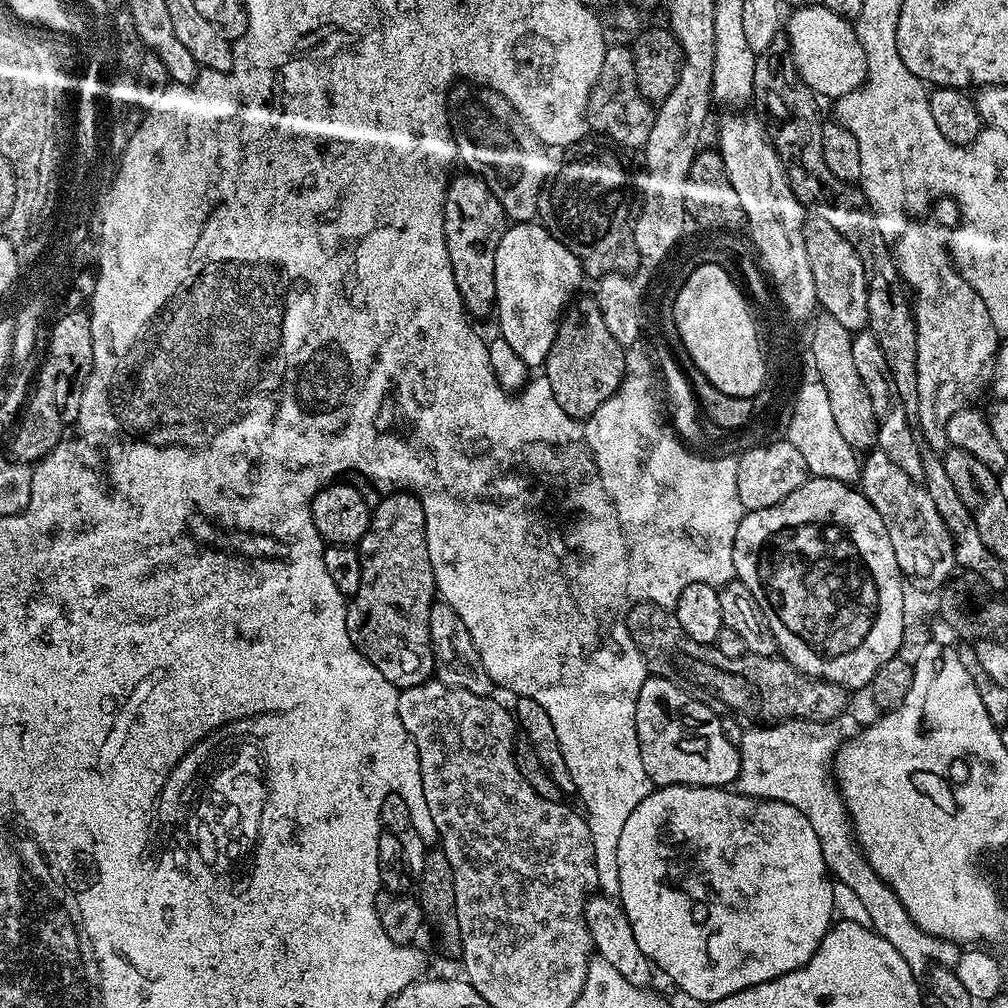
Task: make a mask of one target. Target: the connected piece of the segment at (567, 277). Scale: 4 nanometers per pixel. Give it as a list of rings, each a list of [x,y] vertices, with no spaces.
[[[516,222],[505,227],[498,242],[498,254],[494,254],[494,286],[496,287],[495,319],[500,319],[499,339],[510,342],[510,347],[529,370],[539,369],[554,346],[560,318],[569,304],[581,291],[580,279],[584,272],[580,269],[581,257],[572,251],[565,241],[554,238],[539,222]]]

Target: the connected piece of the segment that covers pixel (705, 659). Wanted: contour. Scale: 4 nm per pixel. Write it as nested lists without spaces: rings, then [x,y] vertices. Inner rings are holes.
[[[656,604],[632,605],[628,611],[628,633],[632,635],[632,640],[638,646],[644,665],[651,675],[674,682],[674,686],[714,710],[719,717],[735,716],[741,722],[751,722],[756,726],[767,726],[786,720],[809,720],[825,724],[849,711],[849,689],[825,680],[816,680],[813,676],[798,671],[787,660],[776,656],[745,654],[740,658],[726,658],[726,654],[722,654],[722,650],[715,646],[691,640],[682,630],[682,626],[678,626],[678,618],[669,609],[659,608]]]

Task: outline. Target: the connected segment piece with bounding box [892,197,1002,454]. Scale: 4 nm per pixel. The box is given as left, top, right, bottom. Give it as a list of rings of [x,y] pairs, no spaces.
[[[944,197],[933,205],[933,214],[937,222],[932,222],[929,218],[910,222],[897,236],[892,249],[896,268],[914,301],[918,338],[918,414],[914,420],[927,451],[943,454],[950,447],[946,422],[950,422],[950,418],[954,418],[954,414],[958,414],[963,408],[973,407],[977,403],[975,400],[984,391],[989,391],[1002,336],[996,331],[994,322],[990,322],[990,310],[986,310],[986,302],[978,298],[974,286],[970,286],[970,282],[960,276],[960,272],[952,263],[950,228],[955,227],[959,221],[959,208],[951,197]]]

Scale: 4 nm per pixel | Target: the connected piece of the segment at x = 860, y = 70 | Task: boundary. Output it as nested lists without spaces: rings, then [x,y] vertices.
[[[805,2],[800,8],[791,9],[790,15],[792,17],[786,20],[786,35],[802,82],[806,82],[817,97],[829,96],[832,102],[858,90],[868,76],[868,63],[853,21],[834,14],[834,10],[822,2]]]

